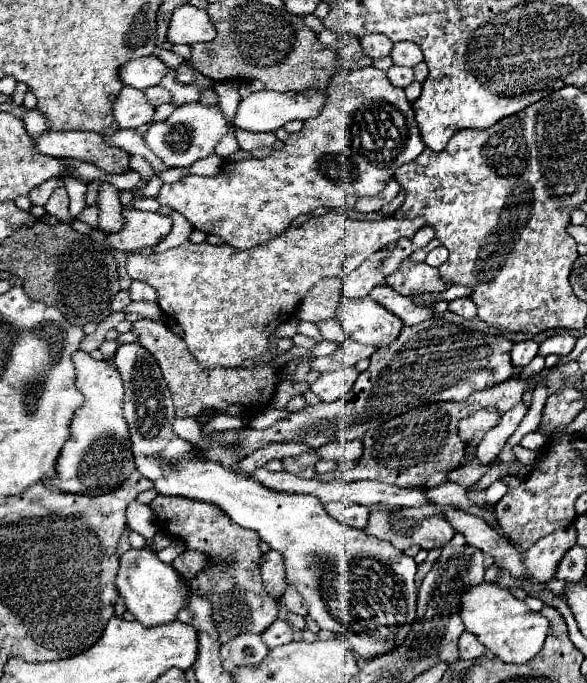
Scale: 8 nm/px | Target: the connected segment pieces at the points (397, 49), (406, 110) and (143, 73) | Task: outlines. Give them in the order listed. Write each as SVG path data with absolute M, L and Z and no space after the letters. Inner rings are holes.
M401 41L393 45L393 53L391 59L395 65L405 65L405 67L415 67L417 63L423 61L423 53L415 43L409 41Z
M375 67L341 71L333 75L327 95L329 97L323 113L305 121L301 131L289 135L283 149L273 151L263 159L251 157L227 161L213 177L183 177L183 181L163 185L155 199L161 205L169 205L177 213L185 215L195 229L219 235L235 249L251 249L275 239L275 235L281 235L295 217L311 213L317 207L351 209L355 207L355 201L363 197L375 197L379 191L383 191L383 185L393 179L393 173L399 169L399 165L413 161L425 149L411 103L407 101L405 91L393 87L387 75Z
M155 55L143 57L143 59L131 59L127 61L119 75L125 85L131 85L135 89L147 89L153 85L159 85L161 79L167 75L169 67Z

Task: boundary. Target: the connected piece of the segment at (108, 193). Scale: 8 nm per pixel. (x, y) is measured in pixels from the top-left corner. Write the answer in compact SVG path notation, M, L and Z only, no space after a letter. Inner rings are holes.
M99 181L99 193L97 193L97 207L99 207L99 229L105 233L115 233L123 225L121 217L121 201L119 191L111 185L105 185L105 181Z

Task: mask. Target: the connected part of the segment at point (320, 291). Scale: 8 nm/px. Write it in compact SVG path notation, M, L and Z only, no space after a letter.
M329 277L329 279L321 279L309 293L307 297L301 301L301 309L299 319L301 321L323 321L323 319L331 319L337 313L337 305L339 305L339 295L343 289L343 279L339 277Z

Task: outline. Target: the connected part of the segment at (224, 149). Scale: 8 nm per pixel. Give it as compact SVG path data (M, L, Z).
M235 127L229 129L229 133L225 133L223 141L219 141L219 145L215 147L215 153L219 157L229 157L231 153L235 153L239 149L239 143L235 141Z

